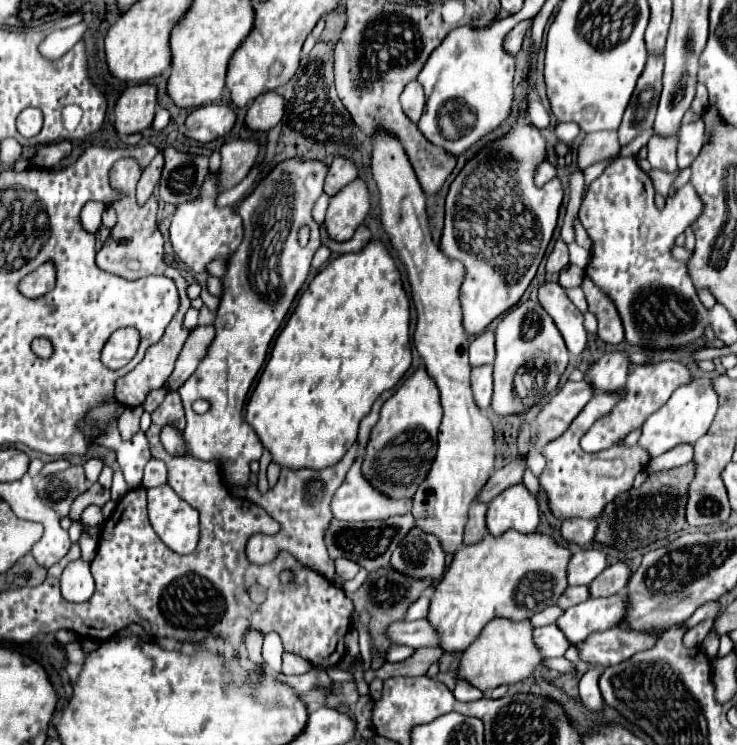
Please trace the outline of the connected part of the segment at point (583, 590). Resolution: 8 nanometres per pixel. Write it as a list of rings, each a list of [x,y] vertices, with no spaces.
[[[569,586],[565,592],[563,592],[563,598],[559,598],[559,606],[561,608],[571,608],[575,604],[581,604],[589,598],[589,588],[587,586]]]

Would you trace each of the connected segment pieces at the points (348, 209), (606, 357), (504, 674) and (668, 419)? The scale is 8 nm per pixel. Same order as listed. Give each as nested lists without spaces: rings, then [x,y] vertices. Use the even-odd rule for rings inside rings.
[[[355,178],[329,200],[325,226],[333,240],[349,240],[369,214],[369,190],[361,178]]]
[[[623,350],[603,354],[587,372],[593,388],[603,392],[617,392],[625,386],[631,368],[629,354]]]
[[[493,618],[483,634],[463,652],[459,672],[481,692],[491,692],[501,684],[517,684],[527,680],[543,662],[539,646],[533,642],[533,624],[529,620],[513,622],[509,618]]]
[[[693,378],[689,384],[679,386],[671,394],[671,398],[655,414],[651,414],[651,418],[645,420],[639,444],[649,450],[651,458],[663,454],[665,450],[671,450],[675,444],[681,442],[695,444],[697,438],[701,438],[709,430],[717,412],[717,402],[719,394],[713,388],[713,378]]]

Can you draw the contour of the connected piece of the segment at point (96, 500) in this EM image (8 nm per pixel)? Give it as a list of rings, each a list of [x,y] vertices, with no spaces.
[[[93,484],[85,494],[81,494],[79,498],[75,498],[69,516],[71,516],[71,520],[77,522],[77,520],[81,520],[81,514],[83,514],[83,510],[85,510],[87,506],[91,506],[91,504],[95,504],[95,506],[105,506],[107,502],[109,502],[109,490],[101,488],[101,484]]]

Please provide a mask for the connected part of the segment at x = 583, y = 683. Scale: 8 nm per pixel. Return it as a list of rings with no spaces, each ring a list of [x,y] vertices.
[[[601,666],[589,668],[589,672],[583,674],[583,678],[579,680],[579,698],[593,714],[603,712],[603,698],[601,698],[599,686],[597,686],[597,680],[599,680],[601,672],[603,672]]]

